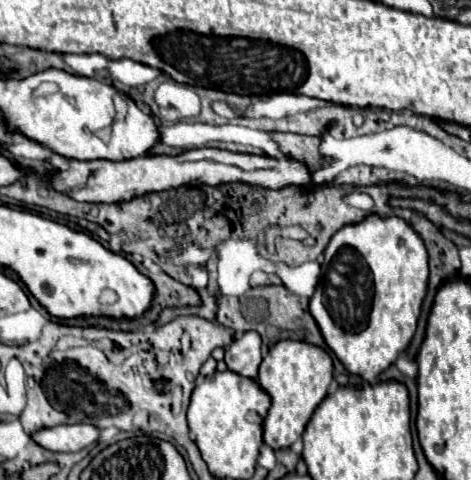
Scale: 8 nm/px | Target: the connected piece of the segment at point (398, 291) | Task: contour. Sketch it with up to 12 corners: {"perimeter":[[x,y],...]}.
{"perimeter":[[403,218],[341,228],[309,302],[347,372],[407,350],[429,284]]}

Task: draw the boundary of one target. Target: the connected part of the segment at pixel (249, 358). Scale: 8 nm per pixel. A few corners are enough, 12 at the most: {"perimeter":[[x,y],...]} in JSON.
{"perimeter":[[245,332],[225,350],[227,368],[257,378],[261,336]]}

